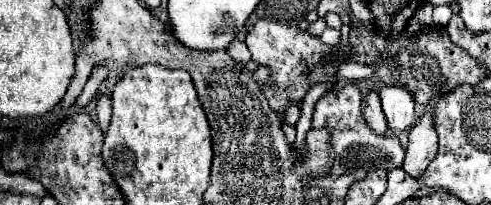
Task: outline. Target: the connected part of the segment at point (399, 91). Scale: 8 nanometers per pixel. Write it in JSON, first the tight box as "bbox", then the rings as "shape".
{"bbox":[379,85,415,133],"shape":[[[387,85],[379,89],[383,103],[383,113],[387,117],[389,129],[395,133],[407,131],[415,121],[415,101],[407,89],[401,85]]]}

